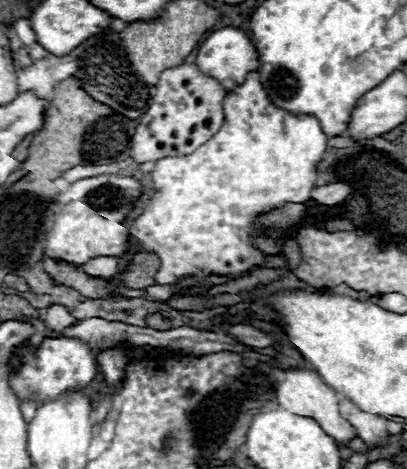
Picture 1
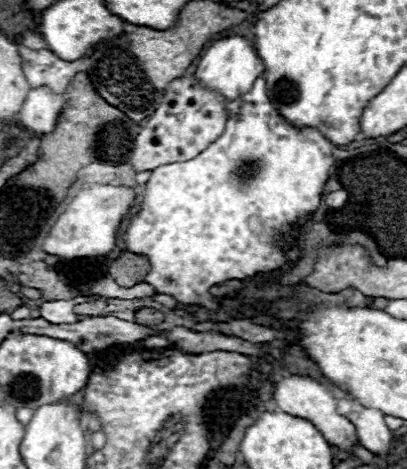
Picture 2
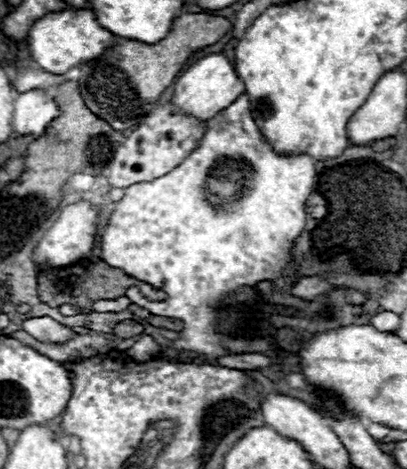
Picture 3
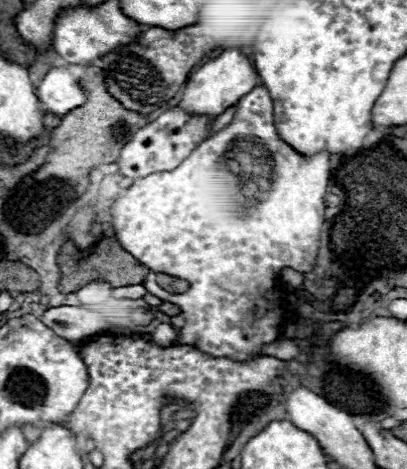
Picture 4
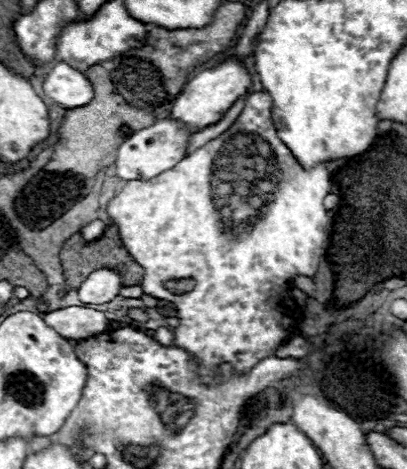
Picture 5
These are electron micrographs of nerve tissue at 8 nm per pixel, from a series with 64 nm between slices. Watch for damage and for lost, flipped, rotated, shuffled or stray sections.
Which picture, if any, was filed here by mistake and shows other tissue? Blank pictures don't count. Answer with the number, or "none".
none

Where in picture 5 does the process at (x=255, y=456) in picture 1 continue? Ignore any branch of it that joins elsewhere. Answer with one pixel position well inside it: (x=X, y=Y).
(x=285, y=467)

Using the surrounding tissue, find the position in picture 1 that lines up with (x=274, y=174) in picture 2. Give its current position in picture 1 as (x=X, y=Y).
(x=269, y=171)

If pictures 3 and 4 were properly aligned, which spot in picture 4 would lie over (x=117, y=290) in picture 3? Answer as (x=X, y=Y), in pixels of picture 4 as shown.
(x=134, y=278)

